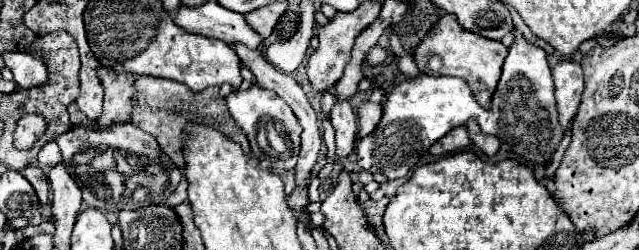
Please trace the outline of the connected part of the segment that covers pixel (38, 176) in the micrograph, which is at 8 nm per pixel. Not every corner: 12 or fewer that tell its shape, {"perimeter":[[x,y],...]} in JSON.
{"perimeter":[[41,167],[21,169],[31,181],[39,203],[49,205],[47,175]]}

